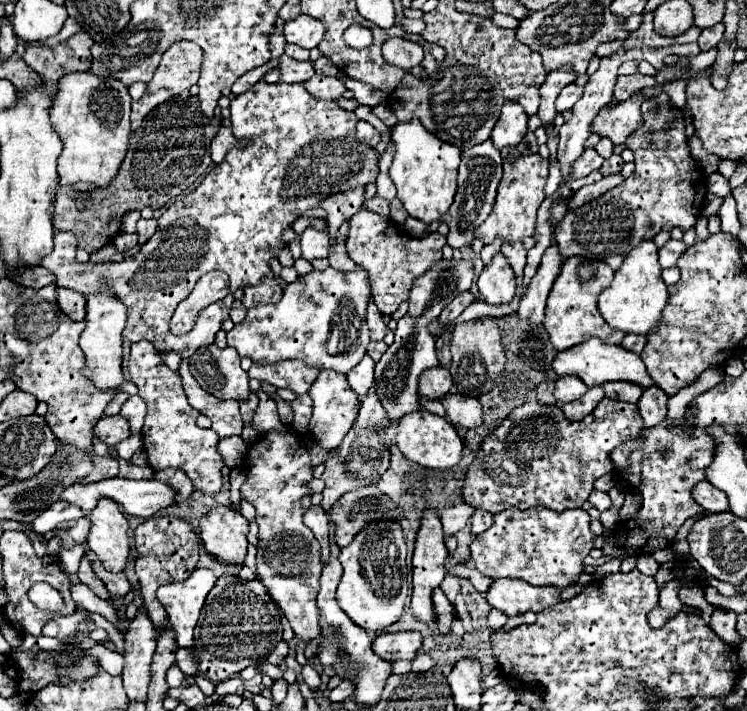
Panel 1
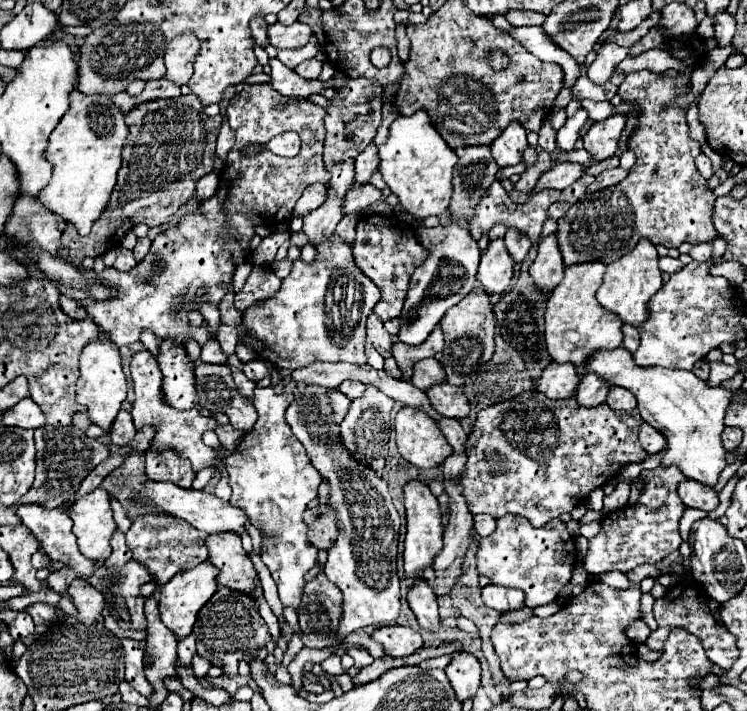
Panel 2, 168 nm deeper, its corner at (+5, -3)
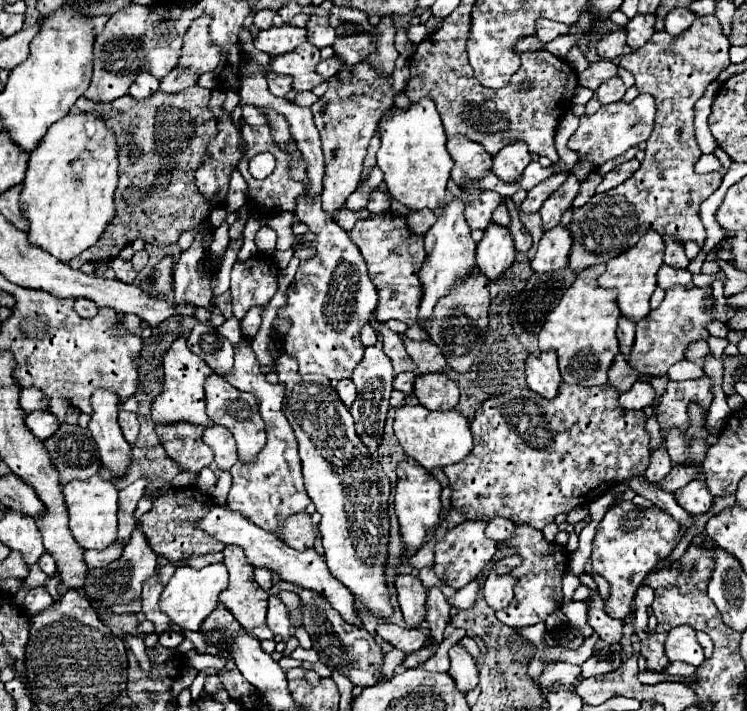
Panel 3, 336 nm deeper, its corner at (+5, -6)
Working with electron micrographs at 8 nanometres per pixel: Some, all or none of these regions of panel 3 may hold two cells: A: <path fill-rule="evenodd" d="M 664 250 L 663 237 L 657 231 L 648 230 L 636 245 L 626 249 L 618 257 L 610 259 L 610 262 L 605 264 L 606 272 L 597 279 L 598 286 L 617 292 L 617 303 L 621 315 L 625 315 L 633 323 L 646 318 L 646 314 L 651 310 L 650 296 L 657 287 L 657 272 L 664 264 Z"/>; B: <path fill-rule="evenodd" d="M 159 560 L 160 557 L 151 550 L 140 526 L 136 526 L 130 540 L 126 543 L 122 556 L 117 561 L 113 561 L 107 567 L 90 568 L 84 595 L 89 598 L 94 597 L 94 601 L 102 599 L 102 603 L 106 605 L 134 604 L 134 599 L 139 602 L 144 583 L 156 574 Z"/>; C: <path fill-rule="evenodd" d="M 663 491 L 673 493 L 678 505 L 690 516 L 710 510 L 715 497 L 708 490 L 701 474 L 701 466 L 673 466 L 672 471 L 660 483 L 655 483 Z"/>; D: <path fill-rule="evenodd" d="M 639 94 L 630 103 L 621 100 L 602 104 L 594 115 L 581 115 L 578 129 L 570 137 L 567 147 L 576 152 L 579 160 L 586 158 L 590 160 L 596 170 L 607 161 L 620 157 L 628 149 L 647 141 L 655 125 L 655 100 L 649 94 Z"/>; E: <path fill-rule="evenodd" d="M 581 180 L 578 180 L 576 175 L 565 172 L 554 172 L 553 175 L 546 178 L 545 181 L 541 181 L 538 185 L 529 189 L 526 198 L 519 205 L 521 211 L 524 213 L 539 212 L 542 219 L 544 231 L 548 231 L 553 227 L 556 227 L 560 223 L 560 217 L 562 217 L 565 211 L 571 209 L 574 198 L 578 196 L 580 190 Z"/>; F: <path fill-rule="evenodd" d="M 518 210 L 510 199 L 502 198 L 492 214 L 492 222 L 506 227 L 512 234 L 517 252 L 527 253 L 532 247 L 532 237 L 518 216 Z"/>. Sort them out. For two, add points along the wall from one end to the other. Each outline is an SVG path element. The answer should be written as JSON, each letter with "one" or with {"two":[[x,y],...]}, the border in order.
{"A":"one","B":"one","C":{"two":[[701,477],[690,480],[673,494]]},"D":"one","E":{"two":[[570,173],[541,204],[539,211]]},"F":{"two":[[508,199],[506,205],[510,222],[507,227]]}}

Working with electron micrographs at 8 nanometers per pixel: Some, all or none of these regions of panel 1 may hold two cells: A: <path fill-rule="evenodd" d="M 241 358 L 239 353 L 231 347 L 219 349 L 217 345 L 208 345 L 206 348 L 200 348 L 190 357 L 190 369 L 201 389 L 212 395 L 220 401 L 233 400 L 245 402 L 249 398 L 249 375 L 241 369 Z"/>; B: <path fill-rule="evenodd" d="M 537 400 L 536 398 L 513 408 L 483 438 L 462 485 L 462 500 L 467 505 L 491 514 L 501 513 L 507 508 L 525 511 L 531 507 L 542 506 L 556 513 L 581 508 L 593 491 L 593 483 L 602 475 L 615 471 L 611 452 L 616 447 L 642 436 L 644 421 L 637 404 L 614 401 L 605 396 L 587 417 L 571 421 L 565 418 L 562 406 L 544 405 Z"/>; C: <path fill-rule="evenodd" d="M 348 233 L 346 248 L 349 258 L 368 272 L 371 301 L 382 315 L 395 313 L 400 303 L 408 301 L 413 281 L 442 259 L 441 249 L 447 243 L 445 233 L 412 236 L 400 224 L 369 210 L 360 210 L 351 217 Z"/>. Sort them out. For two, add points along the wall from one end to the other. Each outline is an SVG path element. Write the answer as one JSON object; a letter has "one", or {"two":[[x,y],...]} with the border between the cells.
{"A":"one","B":"one","C":"one"}

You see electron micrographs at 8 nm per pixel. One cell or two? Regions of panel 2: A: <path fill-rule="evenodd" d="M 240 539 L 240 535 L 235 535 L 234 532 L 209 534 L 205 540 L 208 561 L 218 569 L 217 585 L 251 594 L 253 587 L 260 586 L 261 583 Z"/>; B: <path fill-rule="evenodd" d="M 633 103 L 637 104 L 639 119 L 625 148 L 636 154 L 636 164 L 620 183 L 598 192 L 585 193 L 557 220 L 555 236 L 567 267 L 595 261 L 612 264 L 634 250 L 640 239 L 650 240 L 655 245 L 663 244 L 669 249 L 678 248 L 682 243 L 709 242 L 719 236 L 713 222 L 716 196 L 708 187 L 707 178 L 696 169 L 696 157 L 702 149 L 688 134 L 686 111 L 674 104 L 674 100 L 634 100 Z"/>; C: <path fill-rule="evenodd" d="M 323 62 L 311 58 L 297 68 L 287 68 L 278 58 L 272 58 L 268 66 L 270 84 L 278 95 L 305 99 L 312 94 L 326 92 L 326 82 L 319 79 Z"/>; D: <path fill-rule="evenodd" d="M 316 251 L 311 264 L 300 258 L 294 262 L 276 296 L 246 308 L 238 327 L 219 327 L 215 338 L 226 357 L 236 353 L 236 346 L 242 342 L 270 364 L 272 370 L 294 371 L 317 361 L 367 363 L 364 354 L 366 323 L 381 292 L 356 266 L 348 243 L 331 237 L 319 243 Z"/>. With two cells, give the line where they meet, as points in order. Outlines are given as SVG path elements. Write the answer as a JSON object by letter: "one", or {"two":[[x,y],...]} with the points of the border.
{"A":"one","B":"one","C":{"two":[[293,69],[295,73],[302,77],[318,79]]},"D":"one"}

